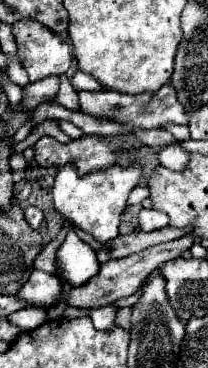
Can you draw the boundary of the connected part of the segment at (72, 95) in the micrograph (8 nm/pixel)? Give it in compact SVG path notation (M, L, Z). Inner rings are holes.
M61 74L61 76L59 76L59 82L61 82L61 88L59 88L57 96L55 96L53 100L49 100L49 102L61 104L61 106L65 106L65 108L69 108L69 110L79 110L79 104L77 104L77 92L71 88L69 78L67 78L65 74Z

